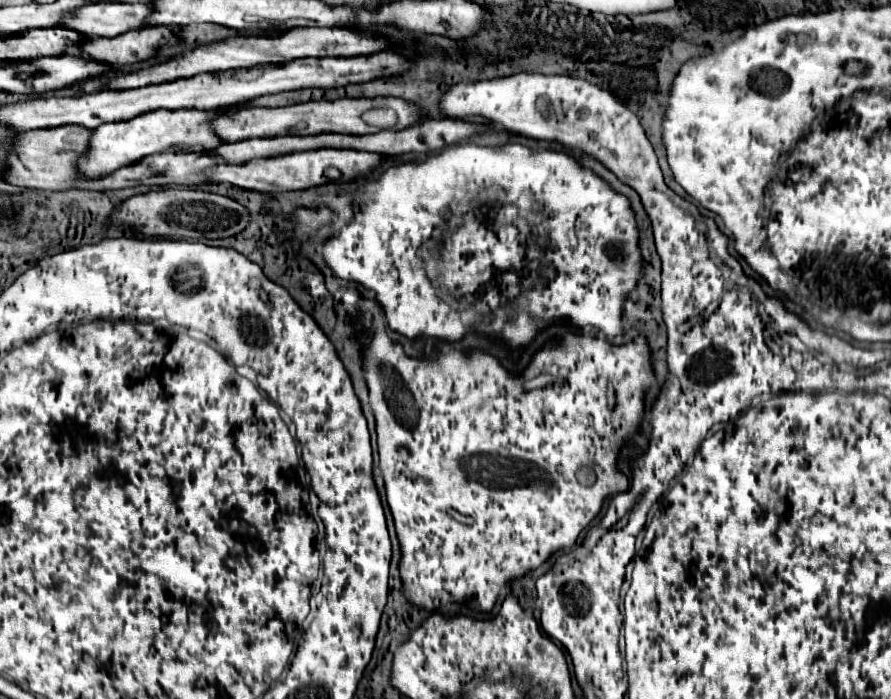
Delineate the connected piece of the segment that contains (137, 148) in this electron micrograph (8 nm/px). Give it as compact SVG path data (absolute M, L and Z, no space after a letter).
M225 108L215 110L151 110L145 114L139 114L131 120L119 120L109 122L99 128L95 128L95 134L89 144L89 152L85 154L85 162L79 164L79 170L87 178L97 178L103 174L109 174L111 170L117 170L119 166L127 166L131 162L139 162L139 158L145 158L149 154L157 152L211 152L217 146L221 146L221 138L213 132L211 122L219 118L219 114L227 112Z

